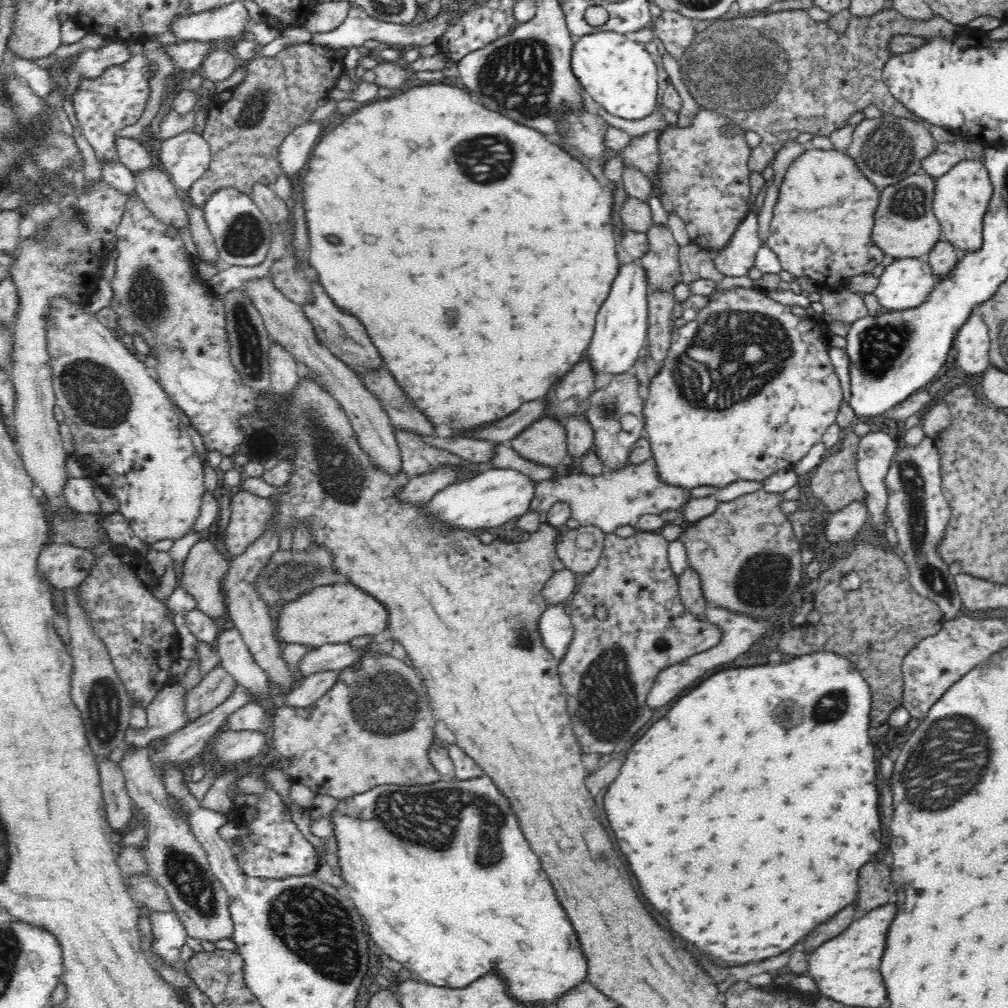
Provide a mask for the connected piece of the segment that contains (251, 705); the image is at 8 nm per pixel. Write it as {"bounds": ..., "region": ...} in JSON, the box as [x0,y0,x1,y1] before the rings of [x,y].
{"bounds":[228,700,271,733],"region":[[[258,700],[250,701],[239,708],[228,718],[229,730],[256,730],[270,733],[271,715],[268,715],[267,707]]]}

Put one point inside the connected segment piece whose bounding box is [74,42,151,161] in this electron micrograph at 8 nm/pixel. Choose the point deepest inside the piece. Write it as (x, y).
(117, 98)

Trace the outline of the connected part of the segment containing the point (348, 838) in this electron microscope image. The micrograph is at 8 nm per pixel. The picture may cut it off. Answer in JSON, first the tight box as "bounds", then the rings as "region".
{"bounds":[326,775,584,1007],"region":[[[488,775],[454,781],[441,778],[429,785],[373,786],[368,792],[340,799],[338,806],[326,815],[330,818],[331,835],[336,842],[336,856],[341,876],[347,884],[345,891],[362,915],[366,931],[370,932],[374,943],[392,959],[401,963],[408,974],[438,986],[463,987],[494,967],[506,979],[509,994],[516,992],[512,994],[513,998],[521,1002],[524,998],[529,1006],[540,1004],[540,1007],[544,1007],[542,1004],[555,1003],[558,995],[564,994],[574,984],[584,980],[584,958],[580,958],[580,950],[576,950],[576,936],[572,934],[572,926],[568,926],[568,918],[564,918],[564,912],[556,902],[556,896],[552,894],[552,886],[548,886],[548,878],[544,878],[544,872],[540,870],[540,862],[536,862],[536,856],[532,854],[526,838],[520,832],[518,818],[514,814],[510,800],[502,794]]]}

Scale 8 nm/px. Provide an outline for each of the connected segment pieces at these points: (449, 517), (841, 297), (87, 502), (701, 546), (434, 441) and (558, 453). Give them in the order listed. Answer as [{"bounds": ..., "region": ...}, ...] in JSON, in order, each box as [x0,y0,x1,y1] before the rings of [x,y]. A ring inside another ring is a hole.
[{"bounds":[424,466,536,532],"region":[[[491,466],[487,471],[477,474],[468,480],[452,484],[437,492],[429,501],[428,509],[424,512],[431,512],[437,518],[440,518],[455,528],[467,528],[467,531],[476,532],[476,530],[485,528],[494,528],[506,524],[513,518],[519,518],[522,514],[526,514],[530,510],[530,504],[534,500],[534,492],[536,492],[536,480],[530,475],[522,473],[520,469],[514,467],[494,467]]]},{"bounds":[820,287,868,325],"region":[[[820,287],[820,294],[824,311],[833,320],[849,325],[858,318],[868,316],[863,297],[850,292],[846,287],[841,287],[838,290]]]},{"bounds":[59,474,98,513],"region":[[[68,474],[61,486],[59,497],[67,506],[79,513],[98,510],[96,484],[89,477],[74,478]]]},{"bounds":[679,490,802,619],"region":[[[756,490],[730,502],[720,501],[714,514],[693,522],[683,530],[679,540],[686,548],[688,564],[698,569],[708,604],[752,614],[752,617],[761,619],[774,616],[790,596],[796,595],[802,580],[802,551],[787,515],[780,508],[779,503],[783,500],[780,493]]]},{"bounds":[425,436,499,463],"region":[[[434,436],[425,439],[427,444],[441,449],[448,449],[470,463],[490,463],[496,454],[499,442],[474,437],[444,438]]]},{"bounds":[510,414,569,465],"region":[[[544,414],[510,441],[522,457],[543,465],[566,464],[569,456],[566,429],[550,415]]]}]

